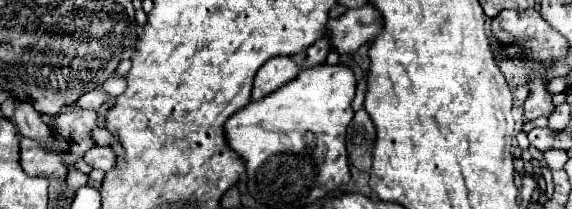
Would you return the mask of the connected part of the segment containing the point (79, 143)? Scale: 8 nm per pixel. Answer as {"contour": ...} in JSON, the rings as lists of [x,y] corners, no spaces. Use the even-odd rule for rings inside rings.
{"contour":[[[67,105],[63,111],[55,117],[55,123],[51,127],[53,133],[53,149],[41,149],[39,141],[21,139],[21,167],[27,175],[45,175],[51,179],[57,179],[61,183],[67,181],[69,169],[75,169],[75,163],[83,159],[85,151],[93,149],[97,143],[91,137],[91,131],[97,129],[97,111],[95,109],[81,109],[77,105]]]}

